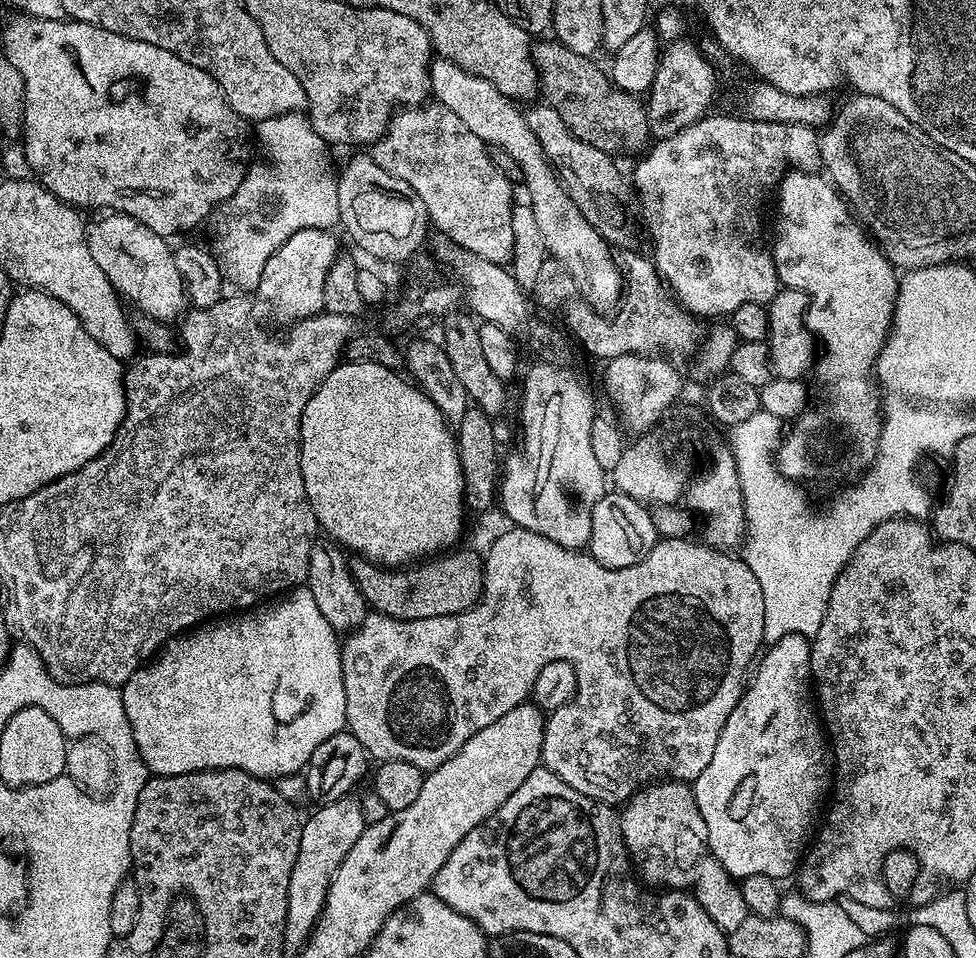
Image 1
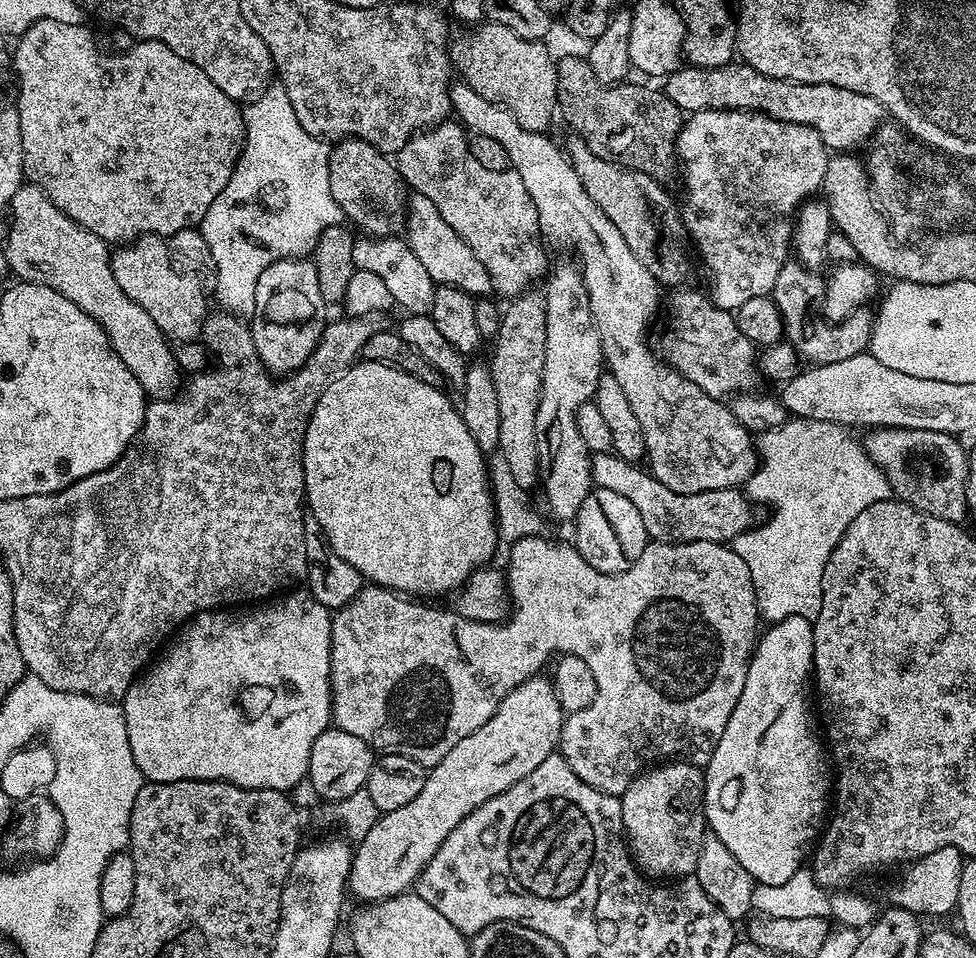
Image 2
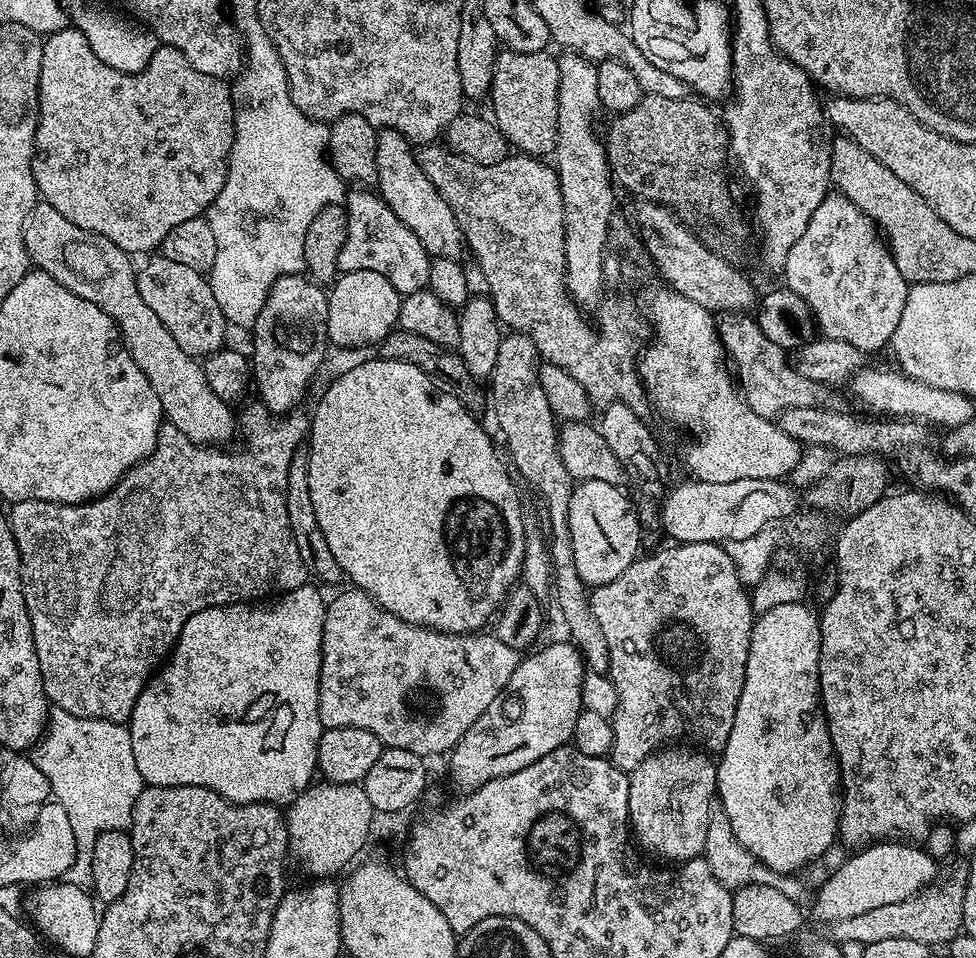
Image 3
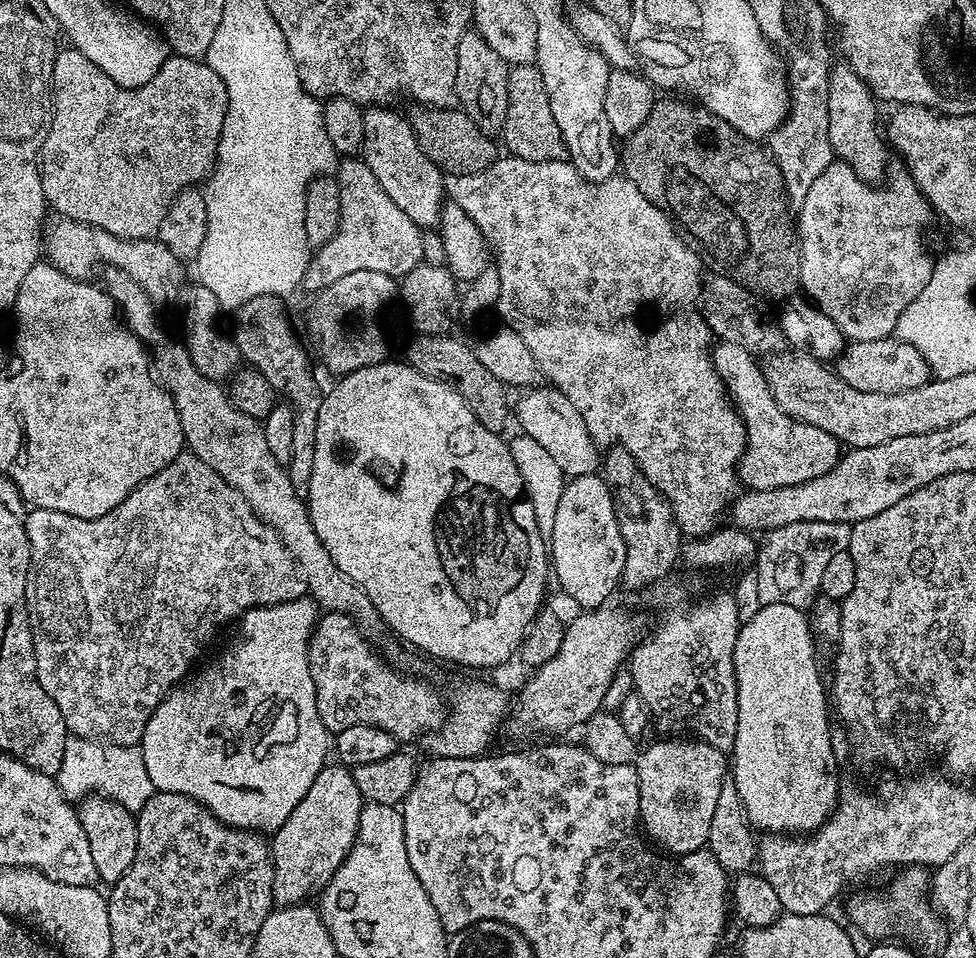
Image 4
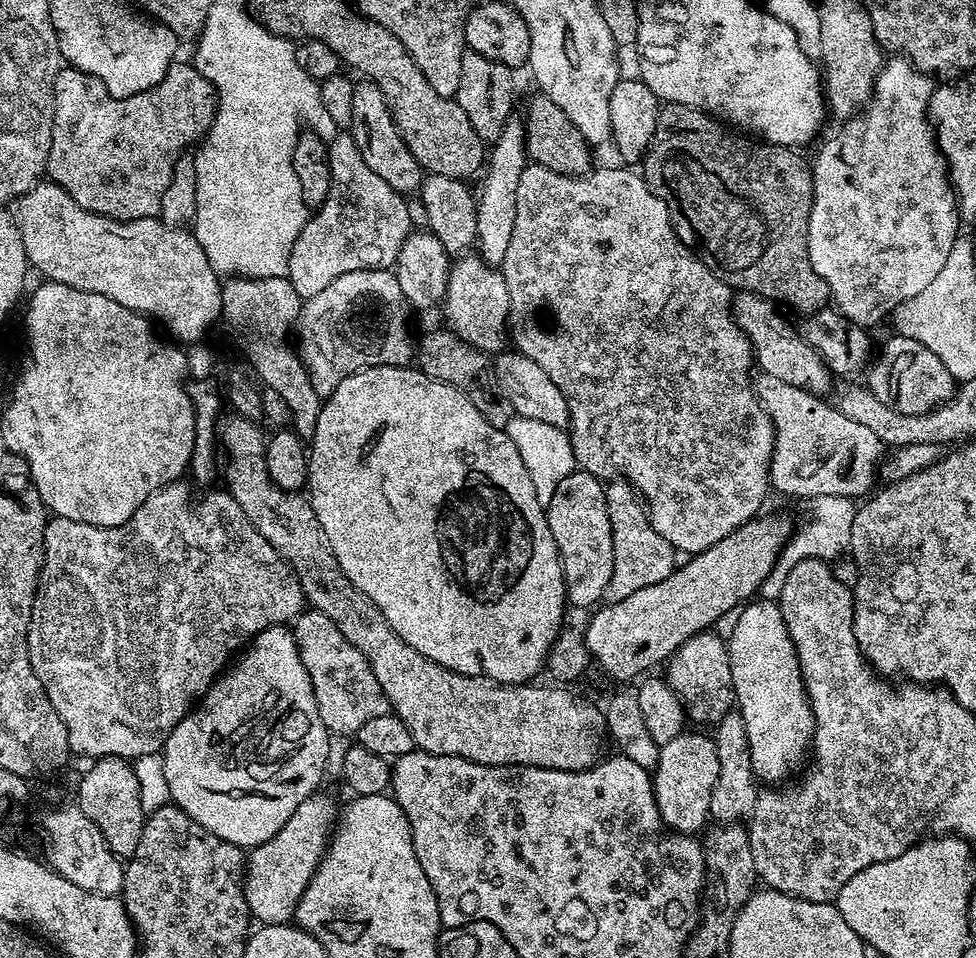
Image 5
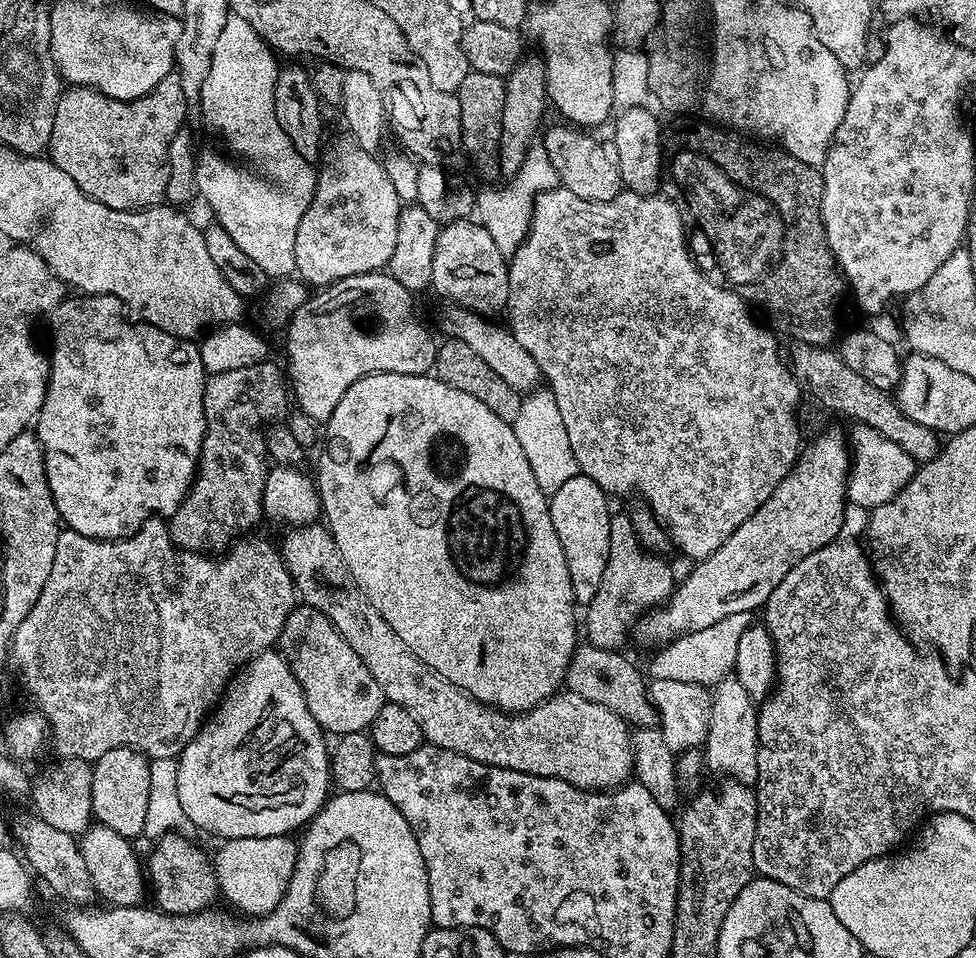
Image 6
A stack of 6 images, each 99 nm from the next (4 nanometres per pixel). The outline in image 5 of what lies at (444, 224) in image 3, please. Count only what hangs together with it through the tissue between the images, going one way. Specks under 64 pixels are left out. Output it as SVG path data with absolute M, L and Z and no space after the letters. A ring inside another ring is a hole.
M361 79L359 83L354 87L354 114L350 133L361 151L363 161L396 192L415 193L422 183L420 164L414 158L414 154L410 154L400 128L390 114L390 106L386 106L386 98L382 98L382 90L378 90L378 86L372 80Z

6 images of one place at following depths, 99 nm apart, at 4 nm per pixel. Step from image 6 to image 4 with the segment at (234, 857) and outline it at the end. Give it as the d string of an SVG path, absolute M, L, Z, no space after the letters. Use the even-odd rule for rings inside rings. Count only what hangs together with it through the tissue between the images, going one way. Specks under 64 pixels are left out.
M338 762L326 764L290 817L273 833L270 842L275 870L272 899L277 907L303 903L323 891L352 849L363 805L351 769Z

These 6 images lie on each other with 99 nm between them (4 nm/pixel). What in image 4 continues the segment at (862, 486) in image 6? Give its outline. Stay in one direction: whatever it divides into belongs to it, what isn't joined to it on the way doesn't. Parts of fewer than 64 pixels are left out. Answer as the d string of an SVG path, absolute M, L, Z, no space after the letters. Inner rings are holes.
M720 342L711 349L712 364L720 381L724 383L724 391L732 402L732 407L744 423L744 452L740 455L738 478L743 487L748 490L770 490L782 486L794 486L802 482L810 482L822 474L826 474L841 458L842 445L834 434L822 430L818 426L810 426L801 420L793 420L774 402L770 394L770 386L764 377L763 367L758 363L753 353L747 352L742 345L734 342Z

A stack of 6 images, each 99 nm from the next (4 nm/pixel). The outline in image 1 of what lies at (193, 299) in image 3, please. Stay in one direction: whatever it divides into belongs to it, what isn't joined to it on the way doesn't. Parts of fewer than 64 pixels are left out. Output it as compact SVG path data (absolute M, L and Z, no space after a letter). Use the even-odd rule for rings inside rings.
M106 212L97 216L85 225L85 232L90 254L106 278L127 301L137 304L143 315L167 324L178 320L188 306L187 289L169 241L129 215Z

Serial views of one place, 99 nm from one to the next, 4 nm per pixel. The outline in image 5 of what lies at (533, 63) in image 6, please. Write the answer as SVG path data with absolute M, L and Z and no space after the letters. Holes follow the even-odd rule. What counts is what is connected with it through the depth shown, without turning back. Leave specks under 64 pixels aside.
M509 118L502 134L498 134L498 138L491 141L490 159L487 161L486 171L483 173L483 176L485 175L484 193L479 193L476 201L477 234L475 243L478 245L478 255L487 264L503 265L504 255L507 248L510 247L510 234L514 234L518 182L529 163L523 119Z

